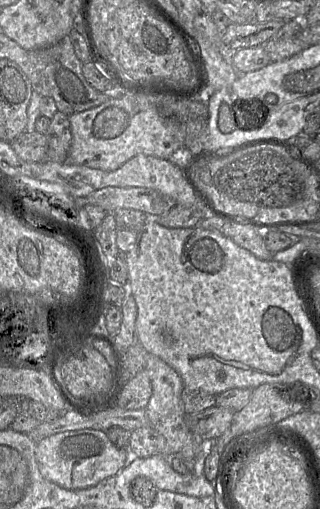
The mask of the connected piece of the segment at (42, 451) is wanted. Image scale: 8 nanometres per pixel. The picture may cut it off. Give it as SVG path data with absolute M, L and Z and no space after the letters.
M95 429L61 432L37 442L35 458L43 478L68 490L86 489L118 474L130 461L127 449L117 448L106 433Z

